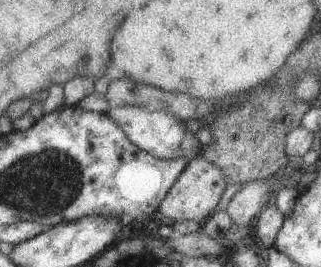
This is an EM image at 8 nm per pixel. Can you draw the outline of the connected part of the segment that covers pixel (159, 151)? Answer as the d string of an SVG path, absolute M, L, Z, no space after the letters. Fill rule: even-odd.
M123 105L110 107L106 112L107 118L111 118L119 130L125 134L125 138L138 150L147 152L157 159L167 158L194 158L199 154L200 144L196 136L185 128L184 122L179 122L173 114L167 112L147 112L143 108Z

